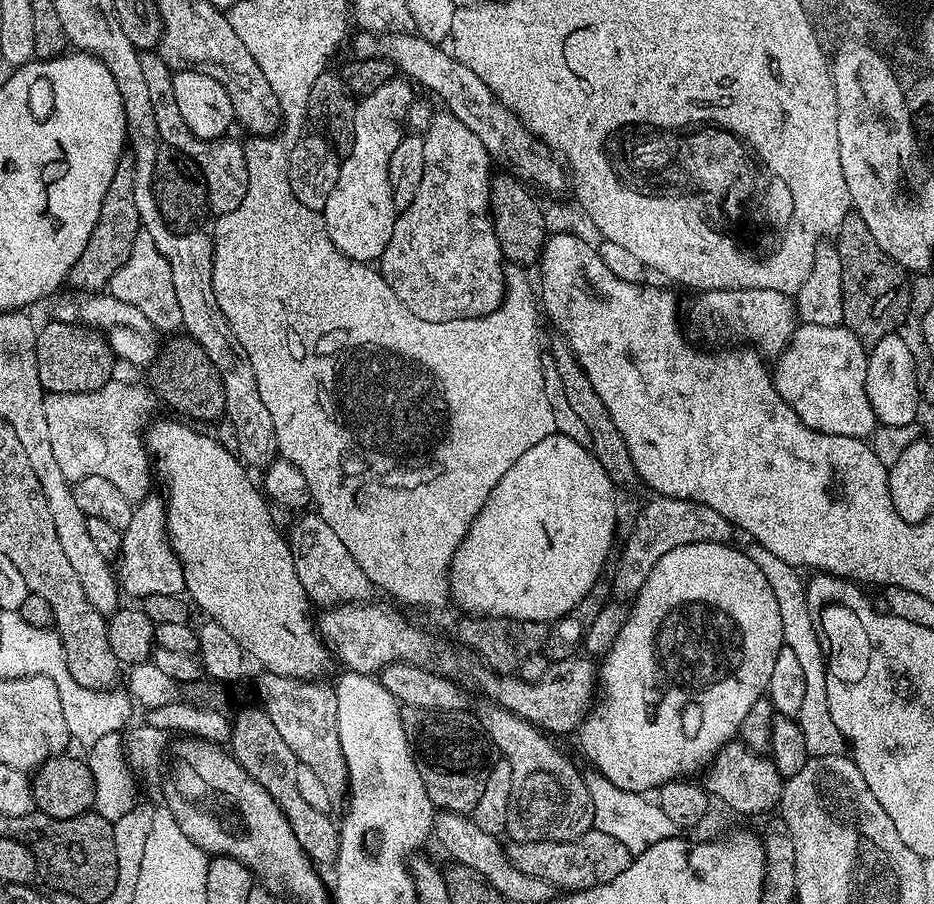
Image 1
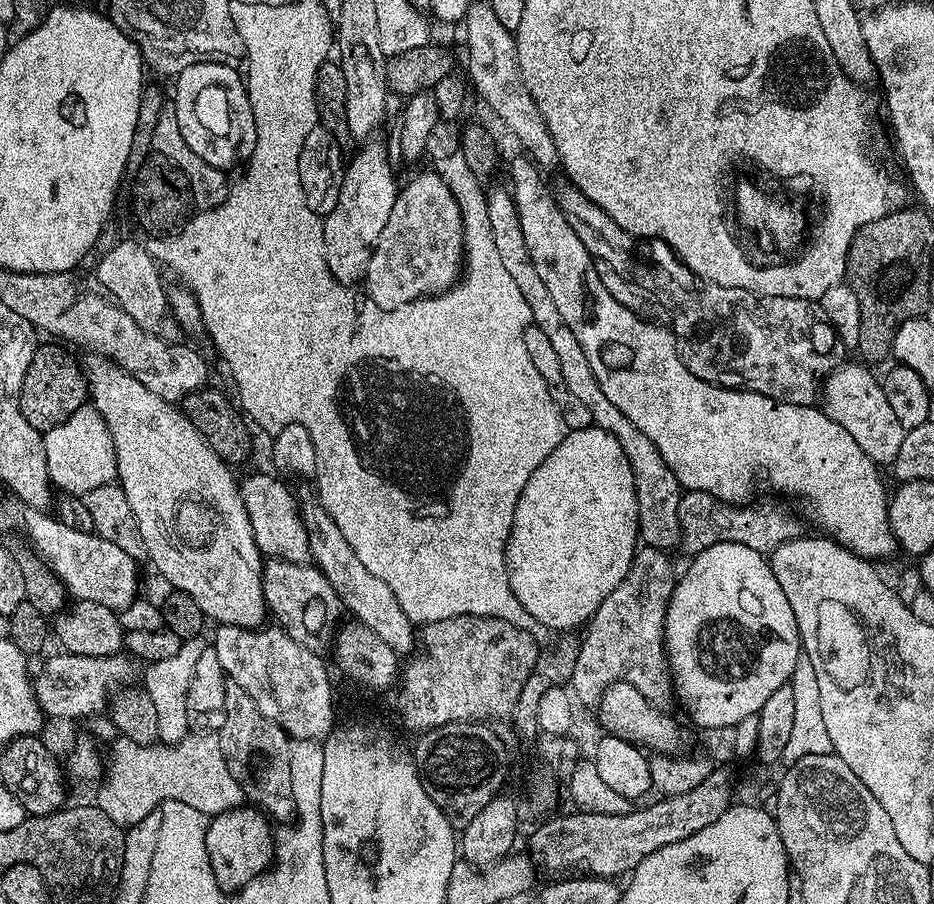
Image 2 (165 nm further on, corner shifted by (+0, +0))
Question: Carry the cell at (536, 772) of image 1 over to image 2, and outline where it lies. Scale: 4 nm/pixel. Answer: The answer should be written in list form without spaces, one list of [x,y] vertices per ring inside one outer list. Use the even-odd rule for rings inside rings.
[[[318,503],[303,505],[302,519],[304,528],[308,531],[308,554],[311,563],[319,568],[320,572],[334,586],[334,590],[340,596],[341,605],[353,612],[359,623],[365,624],[386,646],[390,646],[398,654],[411,653],[418,644],[418,632],[412,620],[406,616],[406,610],[398,604],[398,598],[394,596],[394,590],[382,582],[382,578],[370,574],[362,562],[358,562],[358,554],[354,554],[354,546],[346,542],[342,530],[330,518],[330,514]]]

